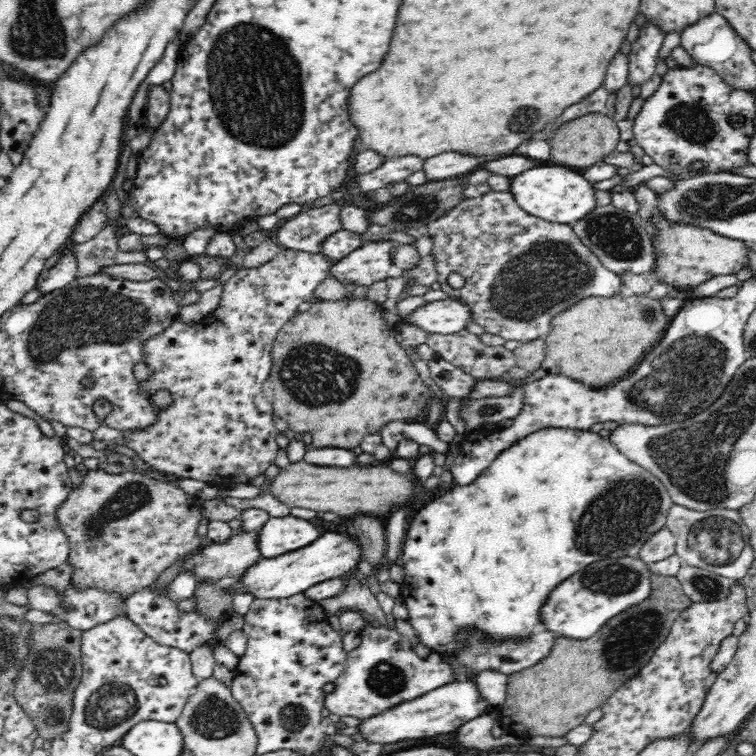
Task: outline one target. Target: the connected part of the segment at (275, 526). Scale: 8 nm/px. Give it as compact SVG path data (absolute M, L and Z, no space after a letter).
M292 515L270 517L257 531L257 545L263 558L276 558L312 544L319 536L310 520Z

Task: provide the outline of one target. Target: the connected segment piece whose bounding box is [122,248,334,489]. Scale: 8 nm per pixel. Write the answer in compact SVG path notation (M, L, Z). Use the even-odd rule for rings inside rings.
M283 248L270 262L266 262L266 264L262 264L262 266L258 266L258 268L240 268L236 276L234 276L232 279L227 280L227 282L224 284L224 292L222 292L222 297L220 297L220 304L218 304L217 310L210 315L205 321L199 321L194 324L185 324L184 322L178 320L177 322L174 322L172 326L168 326L167 329L164 329L160 334L155 334L156 336L152 336L152 338L148 338L148 340L144 340L144 361L143 363L149 368L149 375L147 376L147 379L142 380L139 382L139 389L141 394L145 396L151 403L151 405L156 408L156 422L152 424L152 426L144 426L144 428L139 429L128 429L122 431L122 444L124 446L128 446L132 452L134 452L134 456L138 458L138 460L142 460L146 466L150 470L155 470L156 472L161 472L164 475L173 476L175 478L194 478L194 480L202 480L204 482L209 482L212 485L215 485L218 489L227 487L231 484L238 484L238 482L244 482L244 483L250 483L251 480L254 480L254 478L258 478L258 476L264 474L268 468L270 468L270 464L274 463L274 460L276 460L276 454L278 452L278 449L281 448L276 443L276 434L279 433L278 428L275 426L276 422L276 416L274 413L274 410L272 409L271 403L267 401L265 396L263 395L263 384L267 381L267 378L269 377L271 366L272 366L272 346L277 338L277 334L280 332L280 329L282 329L296 314L298 310L298 306L302 304L303 302L307 302L310 297L314 296L314 290L322 284L322 282L325 282L328 276L328 269L331 268L333 264L333 260L328 259L323 254L318 253L309 253L306 251L301 250L294 250L294 249L286 249ZM160 390L165 390L166 392L170 393L171 396L171 404L166 405L166 408L158 408L158 406L154 406L154 402L152 402L152 398L160 392Z

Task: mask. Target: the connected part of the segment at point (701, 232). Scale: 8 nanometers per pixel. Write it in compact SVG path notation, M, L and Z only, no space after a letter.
M660 211L650 216L649 224L655 228L651 236L655 256L651 274L657 283L689 291L721 275L736 275L739 270L749 266L746 254L750 244L745 241L716 234L712 229L700 225L666 219L666 215Z

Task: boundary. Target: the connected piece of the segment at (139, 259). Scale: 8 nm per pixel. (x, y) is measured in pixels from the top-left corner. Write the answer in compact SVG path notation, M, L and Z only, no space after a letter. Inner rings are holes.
M112 185L104 197L108 206L108 221L106 226L92 240L84 244L69 245L67 250L77 262L79 276L98 274L103 266L113 264L140 264L148 262L145 253L140 251L122 251L118 238L114 233L119 218L119 204Z

